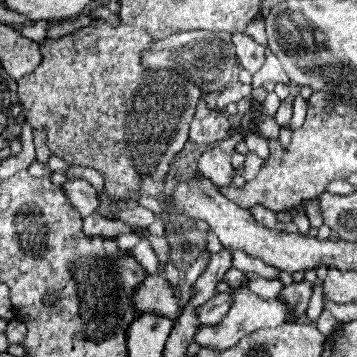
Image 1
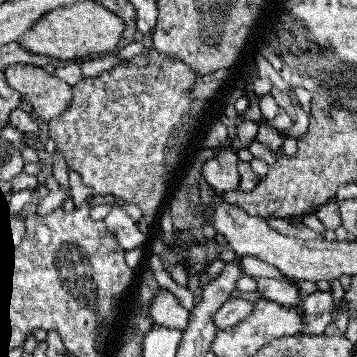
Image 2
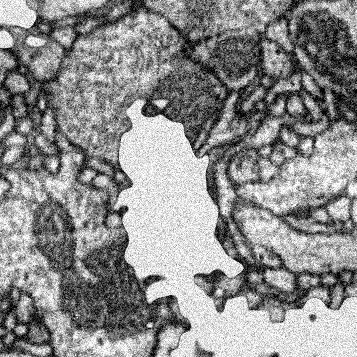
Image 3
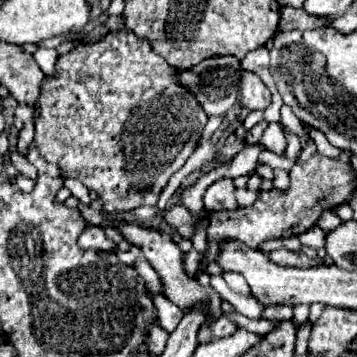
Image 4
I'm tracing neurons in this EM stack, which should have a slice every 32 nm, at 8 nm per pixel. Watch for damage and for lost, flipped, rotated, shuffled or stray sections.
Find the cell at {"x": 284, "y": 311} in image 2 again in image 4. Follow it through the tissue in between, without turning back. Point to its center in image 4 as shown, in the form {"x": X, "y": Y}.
{"x": 216, "y": 356}

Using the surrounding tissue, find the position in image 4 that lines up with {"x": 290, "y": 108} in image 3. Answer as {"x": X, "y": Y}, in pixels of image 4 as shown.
{"x": 267, "y": 137}

